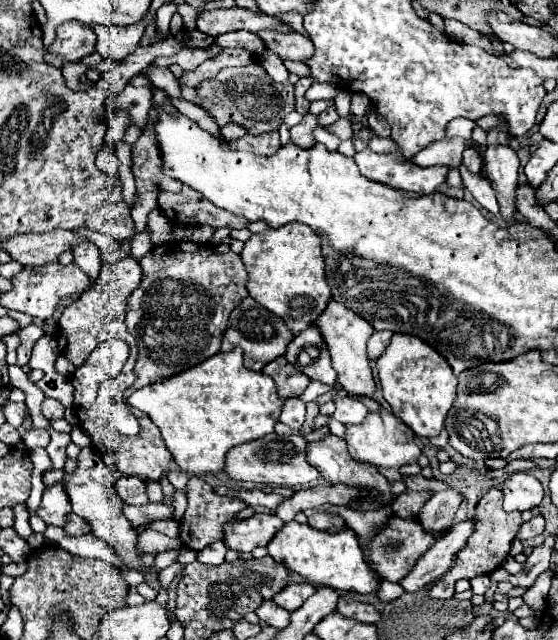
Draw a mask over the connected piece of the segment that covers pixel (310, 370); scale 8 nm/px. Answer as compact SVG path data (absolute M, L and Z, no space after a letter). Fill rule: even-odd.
M308 327L298 337L294 337L294 343L288 345L286 359L298 371L306 373L310 379L322 381L326 385L336 383L336 371L330 365L328 349L316 327ZM302 357L306 357L306 359L302 359Z

